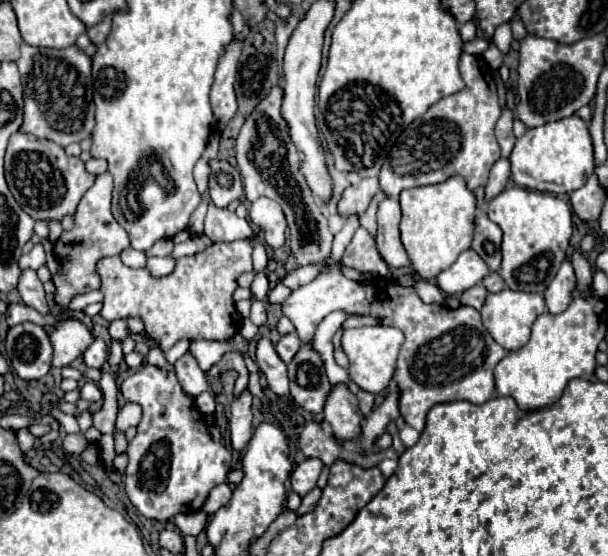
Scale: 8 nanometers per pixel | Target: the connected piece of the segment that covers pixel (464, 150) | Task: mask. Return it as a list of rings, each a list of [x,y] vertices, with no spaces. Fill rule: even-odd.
[[[461,54],[459,72],[465,80],[465,88],[433,104],[421,118],[413,120],[397,138],[381,172],[379,184],[387,196],[397,198],[401,190],[439,184],[451,176],[463,176],[469,190],[487,184],[493,162],[499,160],[499,144],[493,128],[501,116],[497,102],[497,86],[487,80],[489,66],[481,56]]]

